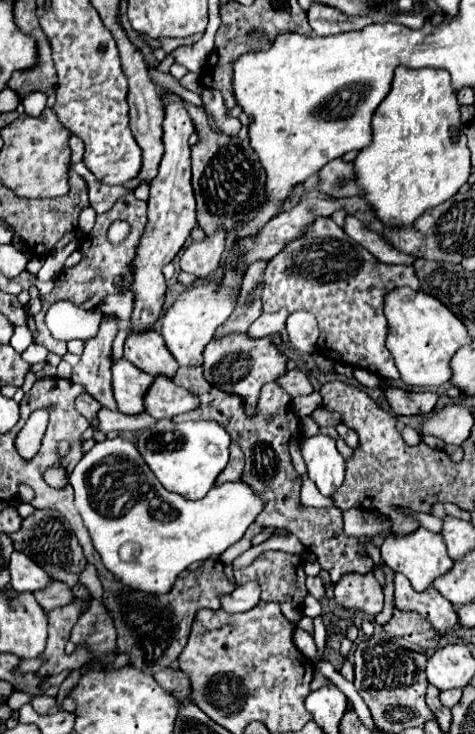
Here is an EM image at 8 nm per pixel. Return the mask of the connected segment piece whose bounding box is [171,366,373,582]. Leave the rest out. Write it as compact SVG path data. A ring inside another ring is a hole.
M179 368L173 376L173 382L187 392L191 392L197 400L199 406L187 414L179 414L171 418L175 424L185 422L185 420L215 420L219 422L235 440L243 454L245 454L245 470L241 476L241 482L247 482L257 496L261 496L265 502L261 514L255 518L259 526L275 526L275 528L287 528L291 534L295 534L315 556L319 562L323 562L323 570L327 570L333 578L333 582L339 580L339 576L347 572L359 572L367 574L373 568L373 560L369 556L361 558L357 556L357 538L349 538L343 534L343 516L341 510L331 506L331 508L311 508L303 506L299 502L299 488L301 488L301 478L293 470L291 464L291 454L289 454L289 444L291 440L297 438L299 434L299 418L291 410L291 398L275 384L269 382L261 388L261 400L259 408L253 416L245 414L243 400L239 396L221 392L213 388L205 378L203 378L203 368ZM265 414L273 414L271 422L265 422Z

